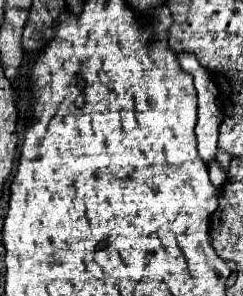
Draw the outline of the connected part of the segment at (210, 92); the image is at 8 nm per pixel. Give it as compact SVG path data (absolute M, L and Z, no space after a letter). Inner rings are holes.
M180 52L178 62L184 72L194 76L194 86L198 92L198 124L196 124L196 136L198 136L198 154L200 158L210 164L216 158L216 144L218 144L218 126L224 118L224 112L220 108L218 100L218 88L212 76L200 68L196 56L190 52Z

